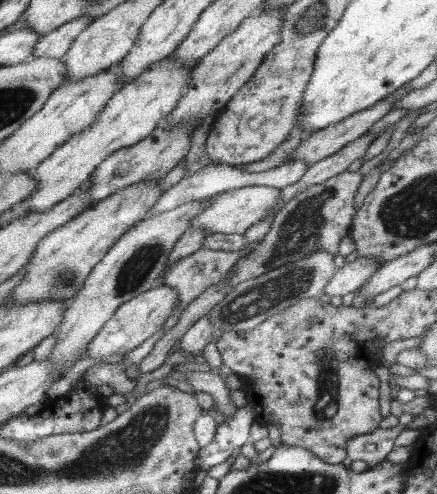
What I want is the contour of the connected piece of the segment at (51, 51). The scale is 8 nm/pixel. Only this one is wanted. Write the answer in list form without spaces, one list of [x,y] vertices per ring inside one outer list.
[[[90,16],[77,17],[50,33],[42,34],[36,42],[32,57],[61,58],[92,20]]]

